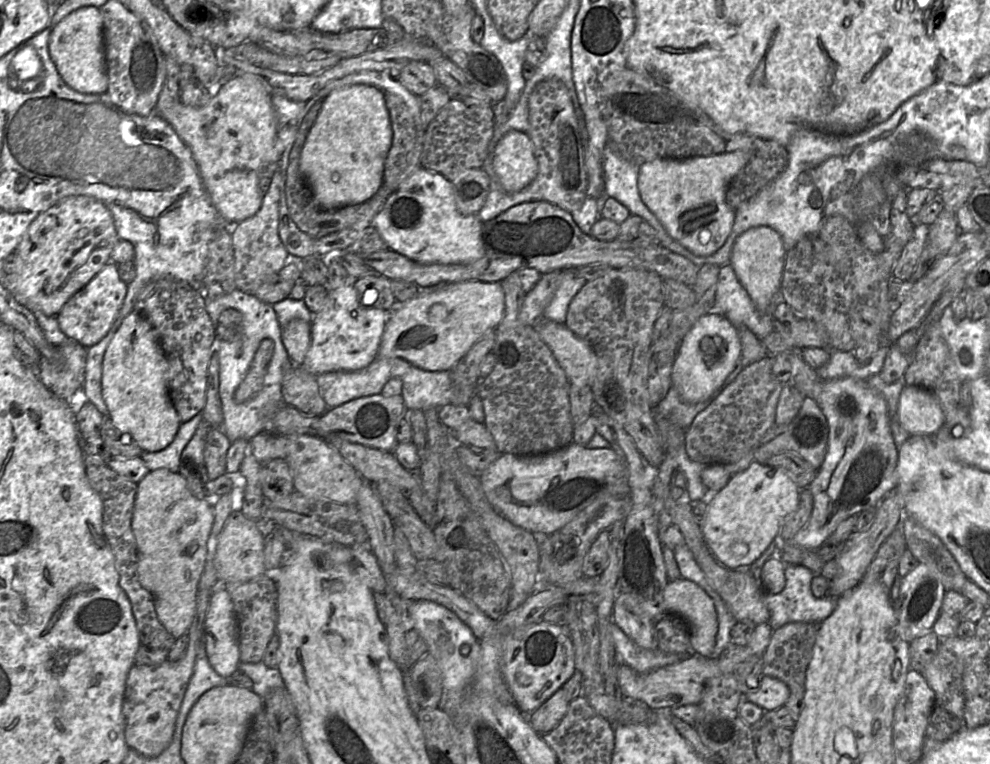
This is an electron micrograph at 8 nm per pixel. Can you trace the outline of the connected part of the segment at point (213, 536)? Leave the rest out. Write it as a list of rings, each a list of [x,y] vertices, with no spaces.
[[[240,472],[230,473],[234,487],[230,493],[221,495],[213,506],[214,523],[207,541],[207,552],[216,552],[217,543],[226,520],[231,512],[239,511],[242,502],[242,491],[245,488],[245,478]]]

